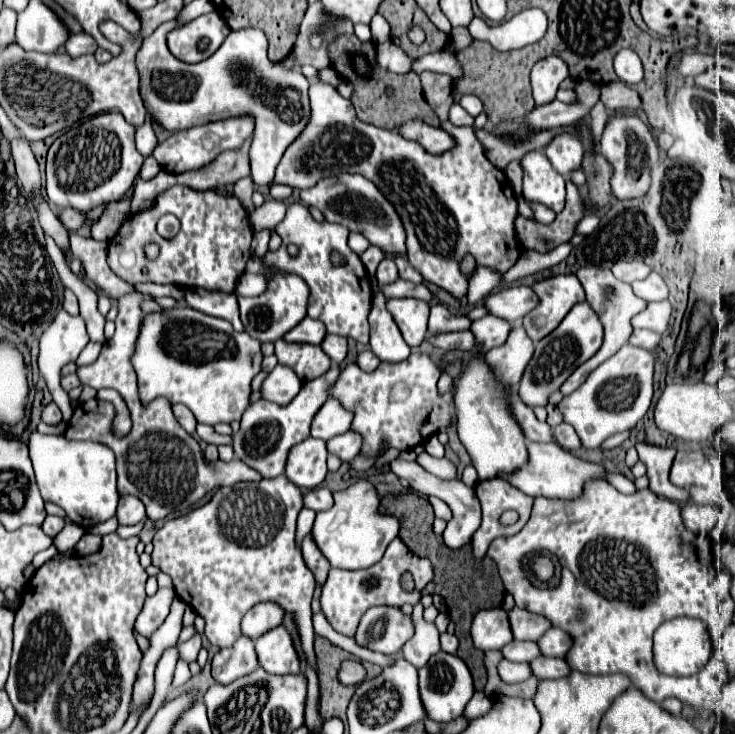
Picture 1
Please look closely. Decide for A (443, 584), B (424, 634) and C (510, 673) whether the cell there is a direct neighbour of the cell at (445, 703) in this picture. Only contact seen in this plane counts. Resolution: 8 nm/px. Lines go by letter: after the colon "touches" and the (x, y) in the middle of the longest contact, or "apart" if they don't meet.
A: touches (469, 670)
B: touches (429, 660)
C: apart

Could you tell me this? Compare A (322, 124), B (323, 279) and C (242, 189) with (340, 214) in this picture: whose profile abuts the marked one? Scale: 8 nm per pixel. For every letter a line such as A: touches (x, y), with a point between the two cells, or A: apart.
A: touches (380, 190)
B: touches (337, 223)
C: apart

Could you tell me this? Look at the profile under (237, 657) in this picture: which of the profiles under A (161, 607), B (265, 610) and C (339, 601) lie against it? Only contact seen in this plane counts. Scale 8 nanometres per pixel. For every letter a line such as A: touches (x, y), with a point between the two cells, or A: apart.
A: apart
B: touches (248, 636)
C: apart

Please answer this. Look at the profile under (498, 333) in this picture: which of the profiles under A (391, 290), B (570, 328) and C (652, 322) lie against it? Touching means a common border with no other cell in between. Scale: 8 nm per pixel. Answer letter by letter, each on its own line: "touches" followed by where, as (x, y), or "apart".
A: apart
B: apart
C: apart

